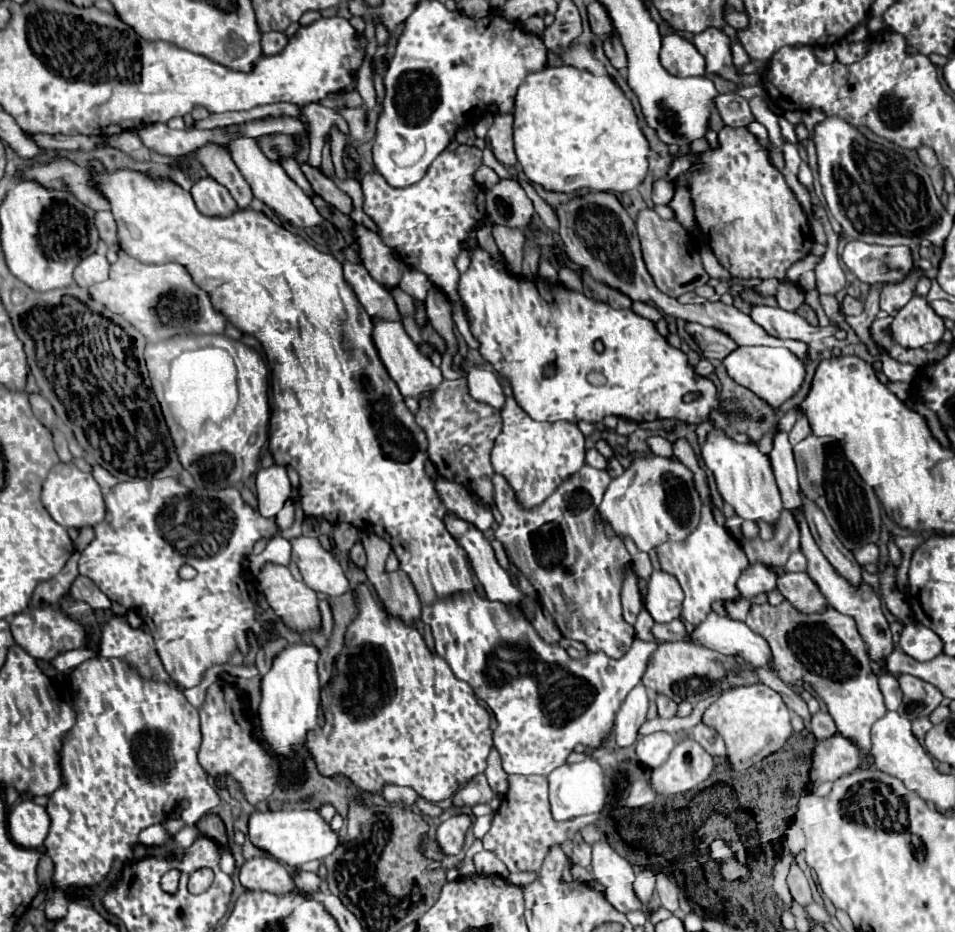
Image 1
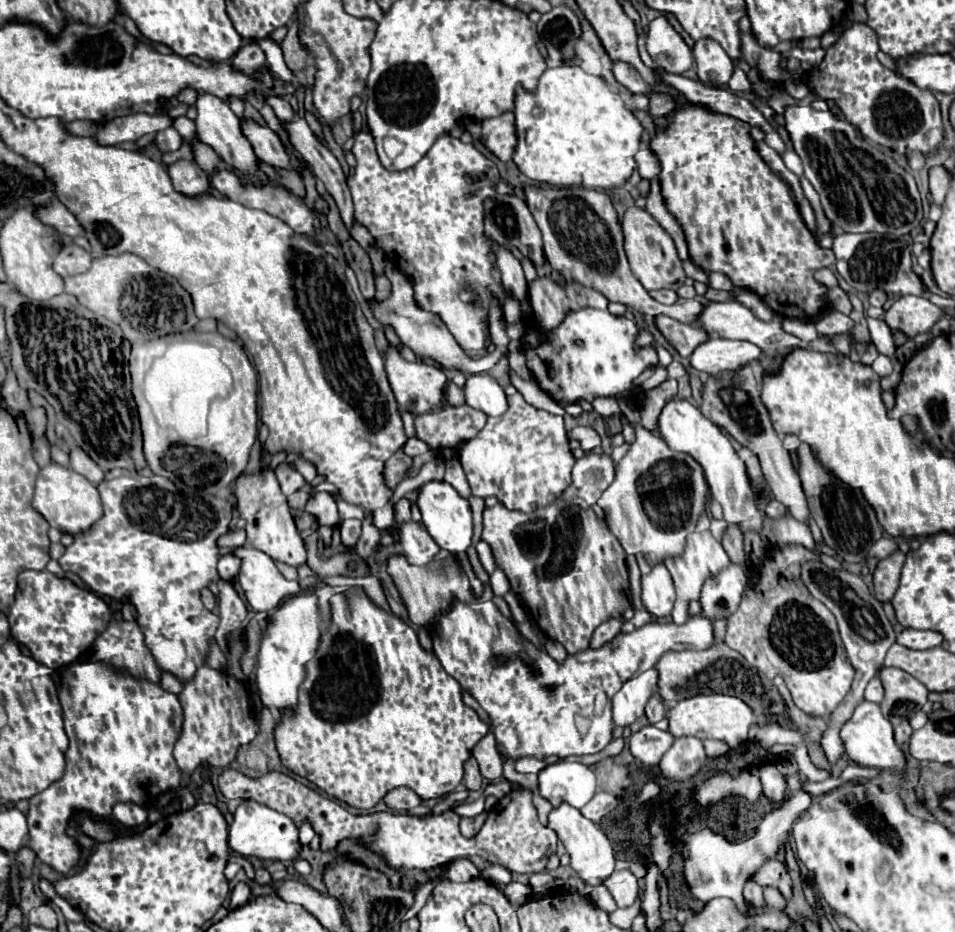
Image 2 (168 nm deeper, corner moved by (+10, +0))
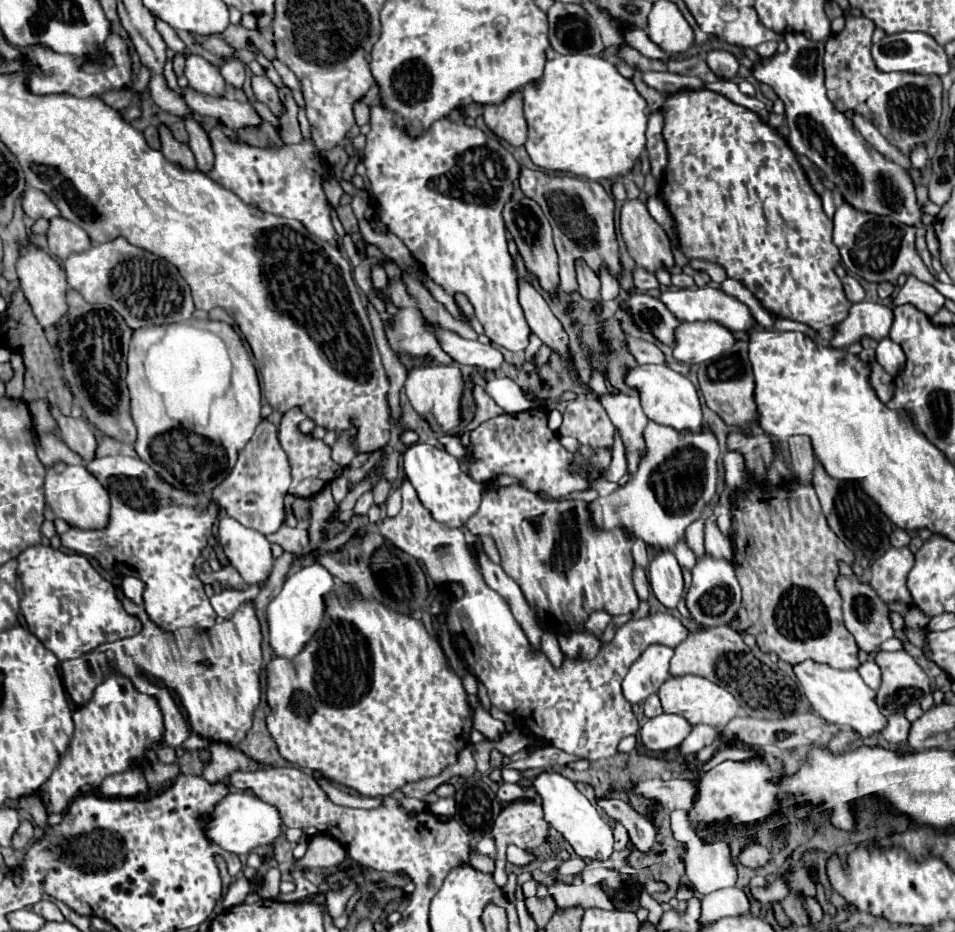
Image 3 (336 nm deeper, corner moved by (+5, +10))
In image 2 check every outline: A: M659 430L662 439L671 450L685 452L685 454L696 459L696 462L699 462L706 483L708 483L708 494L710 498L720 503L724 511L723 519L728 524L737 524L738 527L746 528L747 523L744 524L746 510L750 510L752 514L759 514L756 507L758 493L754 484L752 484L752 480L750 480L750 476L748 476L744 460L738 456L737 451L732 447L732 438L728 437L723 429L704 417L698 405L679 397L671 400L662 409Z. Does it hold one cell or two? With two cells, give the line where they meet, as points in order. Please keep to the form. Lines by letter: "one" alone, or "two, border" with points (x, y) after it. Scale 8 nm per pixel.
A: one

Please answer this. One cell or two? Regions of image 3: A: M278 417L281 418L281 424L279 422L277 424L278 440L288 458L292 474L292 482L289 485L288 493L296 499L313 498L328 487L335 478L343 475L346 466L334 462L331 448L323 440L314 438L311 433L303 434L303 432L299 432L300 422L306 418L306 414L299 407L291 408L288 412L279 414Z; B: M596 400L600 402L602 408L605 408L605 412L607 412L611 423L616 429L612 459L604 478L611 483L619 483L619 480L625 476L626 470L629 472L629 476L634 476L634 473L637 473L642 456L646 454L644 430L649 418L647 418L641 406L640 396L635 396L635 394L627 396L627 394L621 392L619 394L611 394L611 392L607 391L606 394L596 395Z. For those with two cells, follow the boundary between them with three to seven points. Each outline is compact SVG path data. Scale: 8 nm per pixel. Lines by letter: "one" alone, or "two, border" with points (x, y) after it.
A: one
B: two, border (616, 433), (622, 442), (627, 469)

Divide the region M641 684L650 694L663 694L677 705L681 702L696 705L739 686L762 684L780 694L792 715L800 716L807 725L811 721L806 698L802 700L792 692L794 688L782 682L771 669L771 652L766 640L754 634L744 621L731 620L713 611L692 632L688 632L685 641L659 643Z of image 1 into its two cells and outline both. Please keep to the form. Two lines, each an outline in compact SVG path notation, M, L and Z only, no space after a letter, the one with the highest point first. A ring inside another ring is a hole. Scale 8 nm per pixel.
M710 611L701 624L697 624L692 632L688 632L685 641L715 650L719 654L737 655L753 663L753 666L771 669L771 652L766 640L754 634L744 621L731 620L727 616L720 616L717 612Z
M675 640L659 643L656 652L649 660L648 669L642 677L641 684L646 686L650 694L663 694L677 705L680 705L681 702L696 705L701 701L717 698L724 691L739 688L739 686L762 684L780 694L792 715L800 716L807 725L811 721L806 698L802 700L796 692L792 692L794 688L782 682L772 669L753 666L753 663L740 656L719 654L715 650L686 641Z

